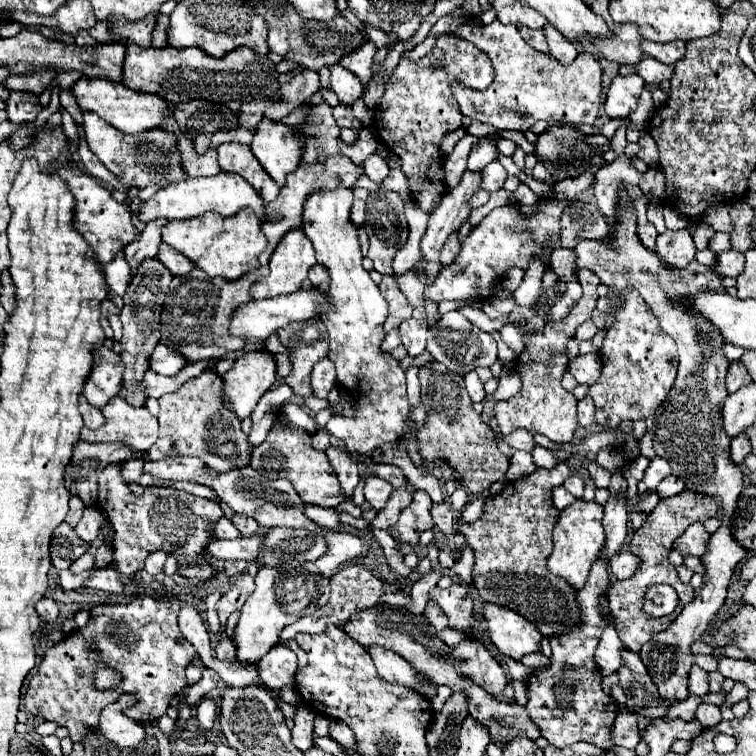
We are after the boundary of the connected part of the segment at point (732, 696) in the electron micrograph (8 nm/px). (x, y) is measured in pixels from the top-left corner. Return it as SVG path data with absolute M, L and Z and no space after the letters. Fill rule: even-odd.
M736 683L736 685L734 685L734 689L730 691L727 700L724 702L724 705L731 708L736 701L746 699L747 697L748 691L746 691L746 687L744 687L744 685L740 685L740 683Z

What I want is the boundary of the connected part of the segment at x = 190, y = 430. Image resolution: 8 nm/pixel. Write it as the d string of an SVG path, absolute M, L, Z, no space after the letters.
M214 371L190 379L178 391L162 395L160 399L160 435L148 451L146 459L164 459L170 455L194 455L206 461L214 471L224 473L246 467L250 463L252 445L240 429L238 417L228 411L222 401L222 379Z

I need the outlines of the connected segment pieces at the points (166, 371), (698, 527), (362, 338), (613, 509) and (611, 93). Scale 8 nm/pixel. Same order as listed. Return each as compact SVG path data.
M158 343L154 349L154 355L150 357L150 369L160 373L160 375L178 375L182 367L186 367L188 363L184 363L182 355L176 355L176 351L172 351L168 345Z
M692 523L684 535L680 539L676 539L674 549L680 551L684 557L686 555L704 555L704 551L708 549L708 539L710 533L704 529L702 523Z
M338 187L334 191L312 193L304 205L302 229L314 245L318 263L326 267L330 275L330 289L326 293L330 307L326 307L320 315L330 335L330 349L326 357L336 367L338 385L342 385L356 403L354 417L332 419L326 427L330 435L346 443L346 451L350 455L372 457L378 447L402 439L402 427L410 411L410 403L406 375L400 361L380 347L386 337L382 325L388 317L388 303L378 285L370 279L370 273L362 267L362 251L356 227L350 223L350 207L352 189Z
M626 495L622 499L612 497L604 505L604 531L606 531L606 555L596 559L592 571L588 575L586 585L578 591L578 603L584 613L584 623L570 633L560 637L552 637L552 665L546 669L536 669L528 679L528 717L538 725L542 737L558 747L570 747L578 741L588 741L600 749L610 749L612 743L612 723L616 719L616 701L602 691L602 675L594 661L594 651L598 647L598 639L606 629L606 621L598 609L598 595L606 593L610 587L610 571L608 561L626 541L628 535L628 509Z
M634 73L626 77L616 75L606 93L606 103L604 103L606 115L610 119L628 117L636 109L642 89L644 89L644 81L640 79L640 75Z

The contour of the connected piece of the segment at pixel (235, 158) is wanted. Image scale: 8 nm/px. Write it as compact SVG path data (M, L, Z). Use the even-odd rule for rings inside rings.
M222 143L218 149L218 163L224 173L242 175L258 193L260 197L270 203L276 199L280 187L270 179L270 175L260 167L258 159L252 155L248 145L240 143Z

